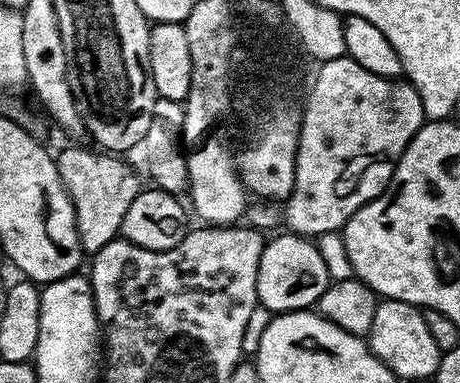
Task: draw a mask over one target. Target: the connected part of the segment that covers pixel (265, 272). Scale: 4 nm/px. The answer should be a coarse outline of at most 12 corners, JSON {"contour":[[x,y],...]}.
{"contour":[[309,237],[265,243],[258,301],[271,312],[313,307],[331,278]]}

